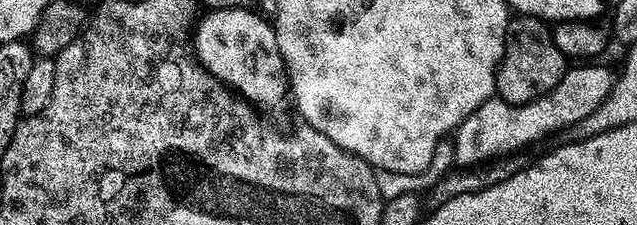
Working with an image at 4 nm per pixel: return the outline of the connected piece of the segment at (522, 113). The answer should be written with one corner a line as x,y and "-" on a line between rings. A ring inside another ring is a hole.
580,63
567,68
553,91
524,105
512,105
499,97
485,101
458,125
452,135
454,159
462,169
474,169
507,158
530,143
536,143
560,130
566,131
587,118
604,101
614,86
615,74
598,65

